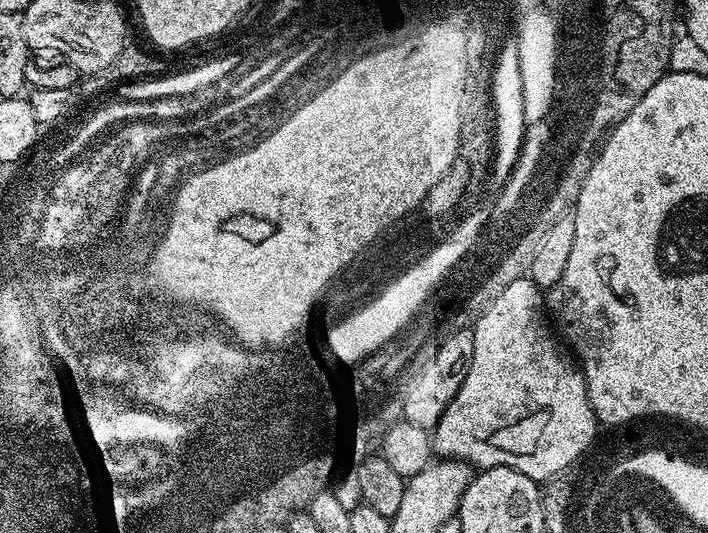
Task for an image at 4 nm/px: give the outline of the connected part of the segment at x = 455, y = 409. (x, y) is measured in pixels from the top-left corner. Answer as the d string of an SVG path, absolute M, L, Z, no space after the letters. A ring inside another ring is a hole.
M520 280L511 283L500 300L495 300L492 308L487 308L486 314L478 318L473 330L474 358L470 358L466 378L430 432L432 451L437 457L462 460L483 470L500 468L500 456L528 456L528 448L536 446L544 448L544 452L558 448L570 450L566 452L570 458L562 462L563 466L588 443L596 411L590 406L583 371L564 357L565 349L546 319L545 308L546 300L541 289Z

